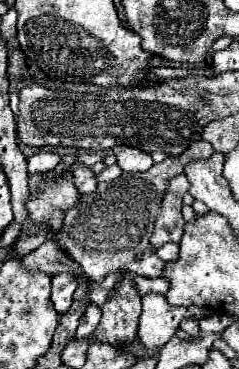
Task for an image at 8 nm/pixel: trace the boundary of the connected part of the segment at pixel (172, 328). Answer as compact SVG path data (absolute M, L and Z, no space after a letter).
M147 293L141 303L143 311L139 315L139 339L153 351L159 351L175 335L181 319L203 319L211 315L211 311L205 307L173 307L165 297L157 293Z

